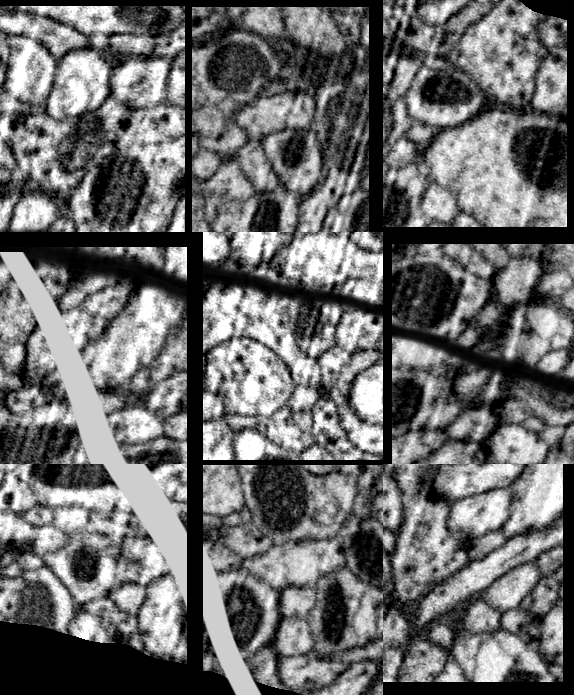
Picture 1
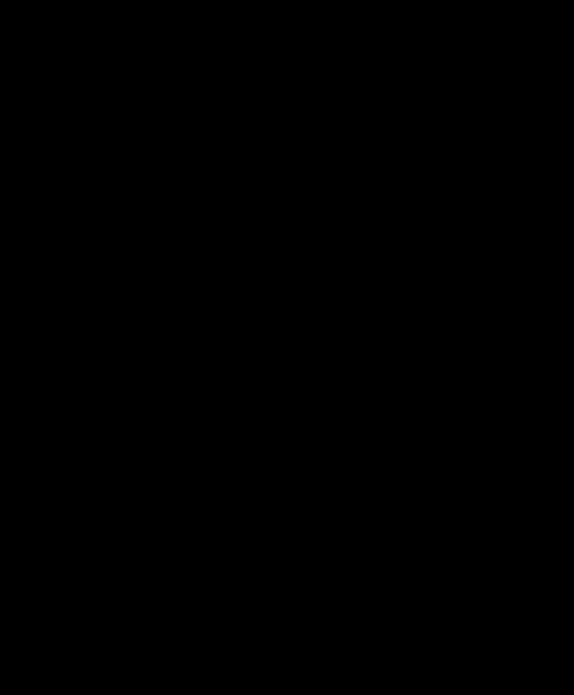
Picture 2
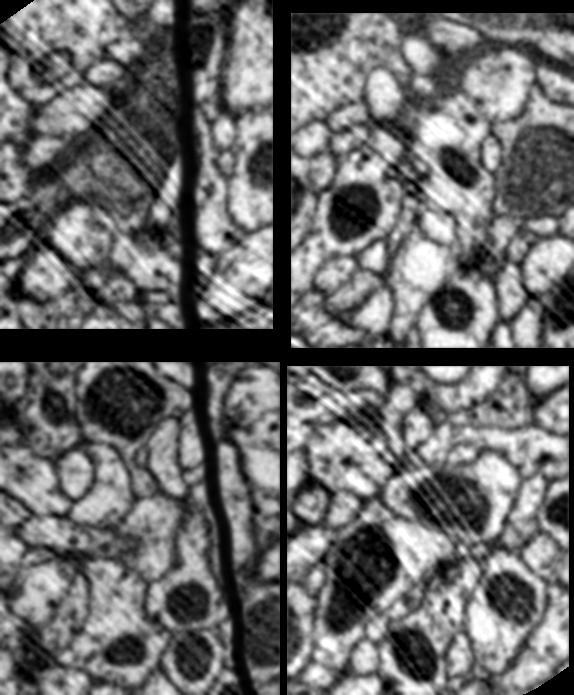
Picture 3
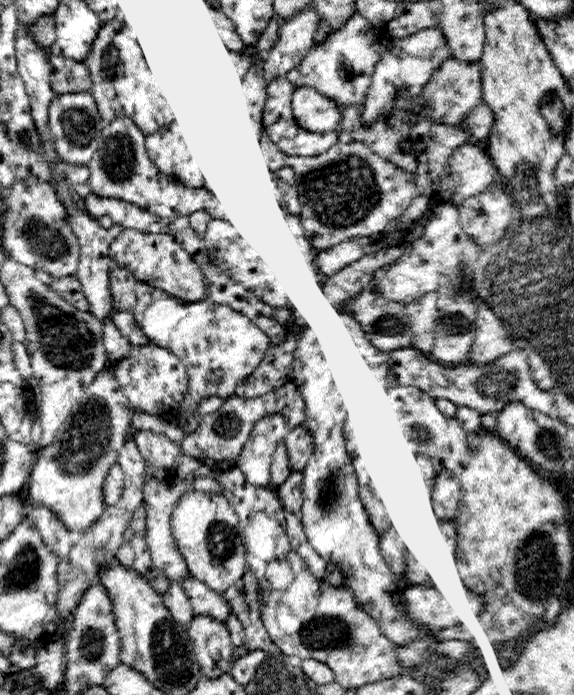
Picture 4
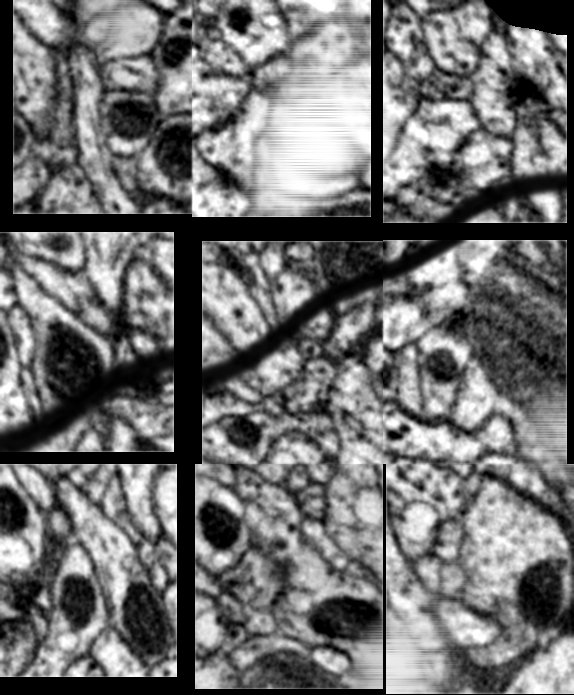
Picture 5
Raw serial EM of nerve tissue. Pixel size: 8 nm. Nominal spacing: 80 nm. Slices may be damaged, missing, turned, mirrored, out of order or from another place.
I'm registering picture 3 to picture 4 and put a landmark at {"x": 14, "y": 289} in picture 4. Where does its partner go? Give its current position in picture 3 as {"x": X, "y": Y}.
{"x": 347, "y": 639}

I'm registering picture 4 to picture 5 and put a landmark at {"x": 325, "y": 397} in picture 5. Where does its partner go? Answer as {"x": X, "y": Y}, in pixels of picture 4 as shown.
{"x": 291, "y": 365}

